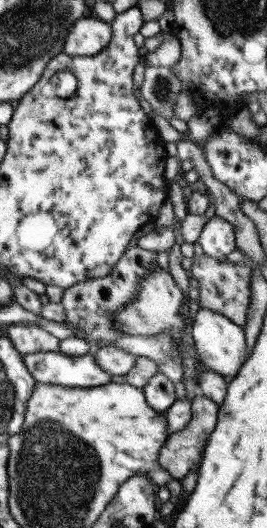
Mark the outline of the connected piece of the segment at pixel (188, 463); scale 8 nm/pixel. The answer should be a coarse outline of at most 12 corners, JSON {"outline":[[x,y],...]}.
{"outline":[[193,399],[188,427],[174,432],[159,460],[176,480],[201,467],[220,405]]}

